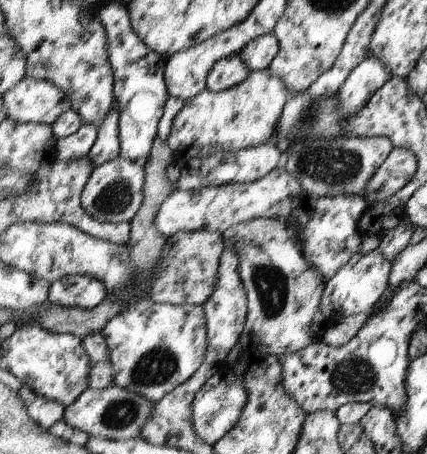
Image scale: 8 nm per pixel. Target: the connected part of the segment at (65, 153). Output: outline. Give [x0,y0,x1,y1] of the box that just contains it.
[55,123,98,161]

